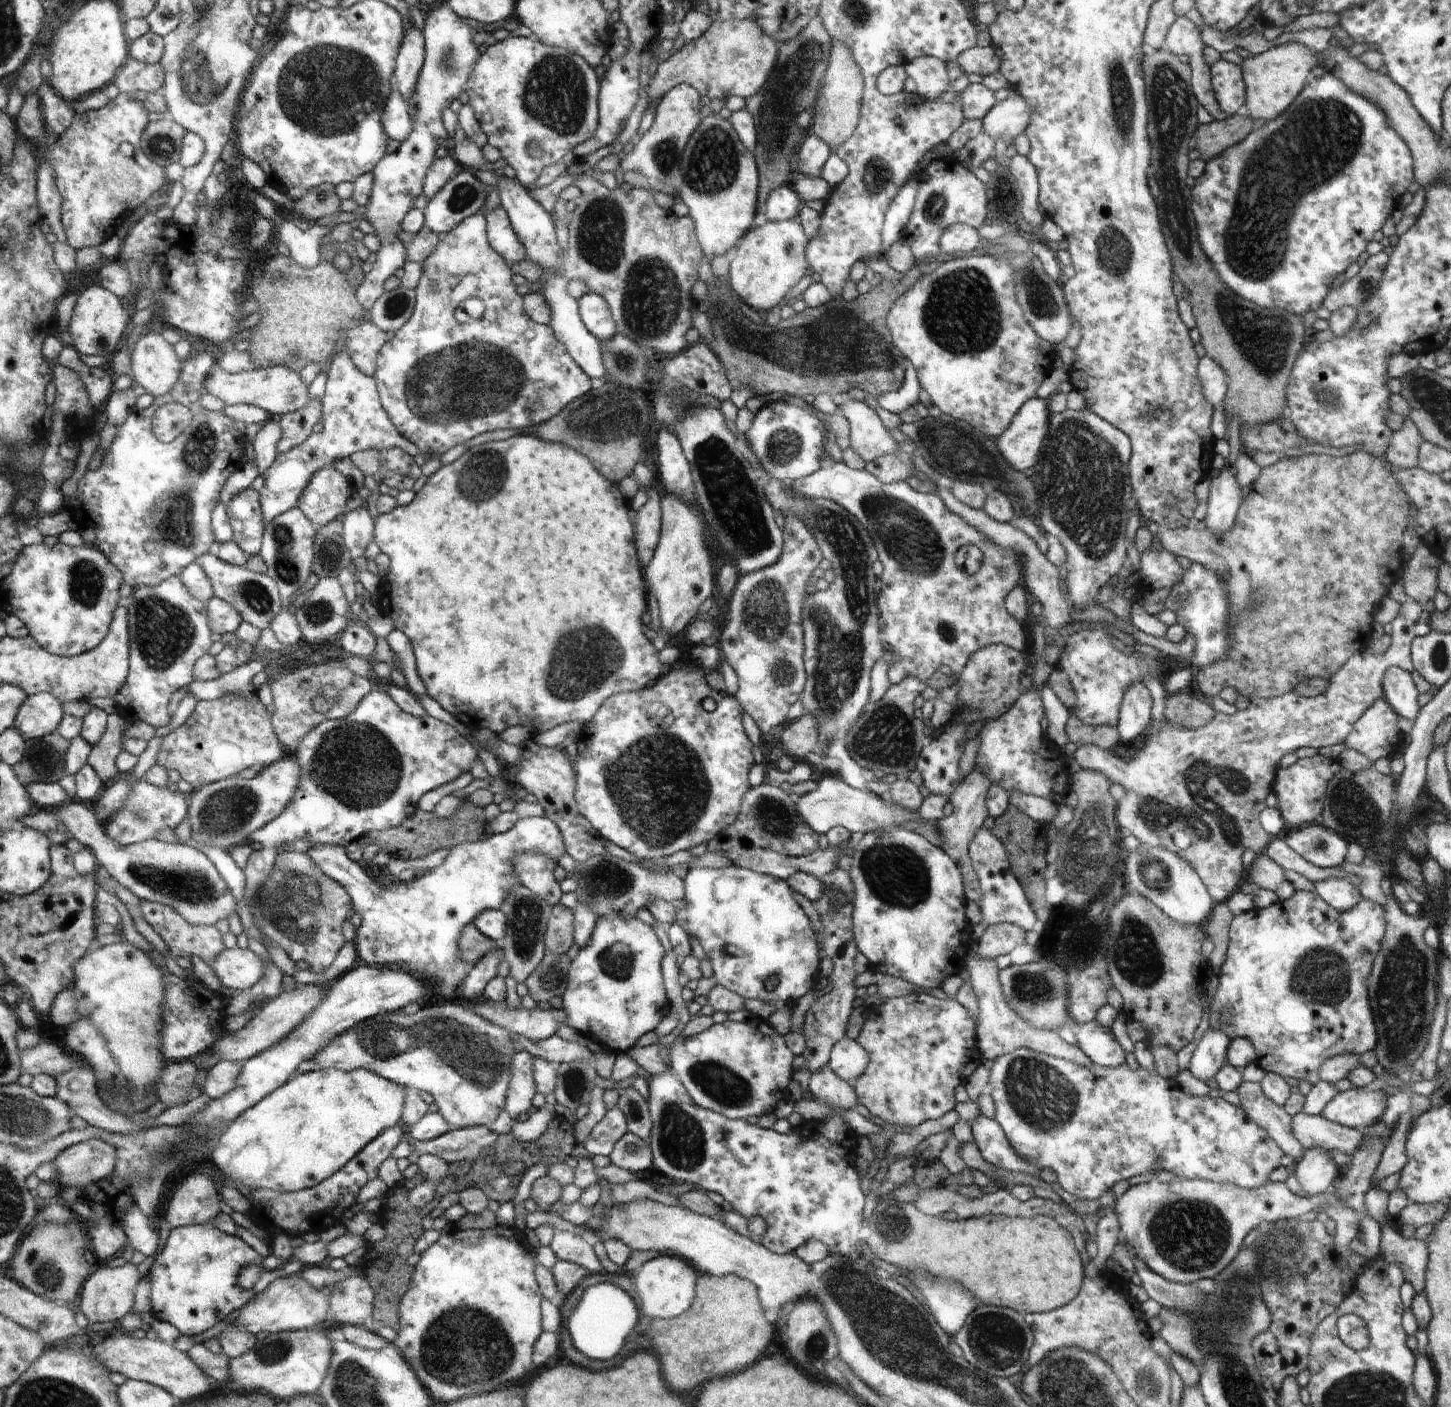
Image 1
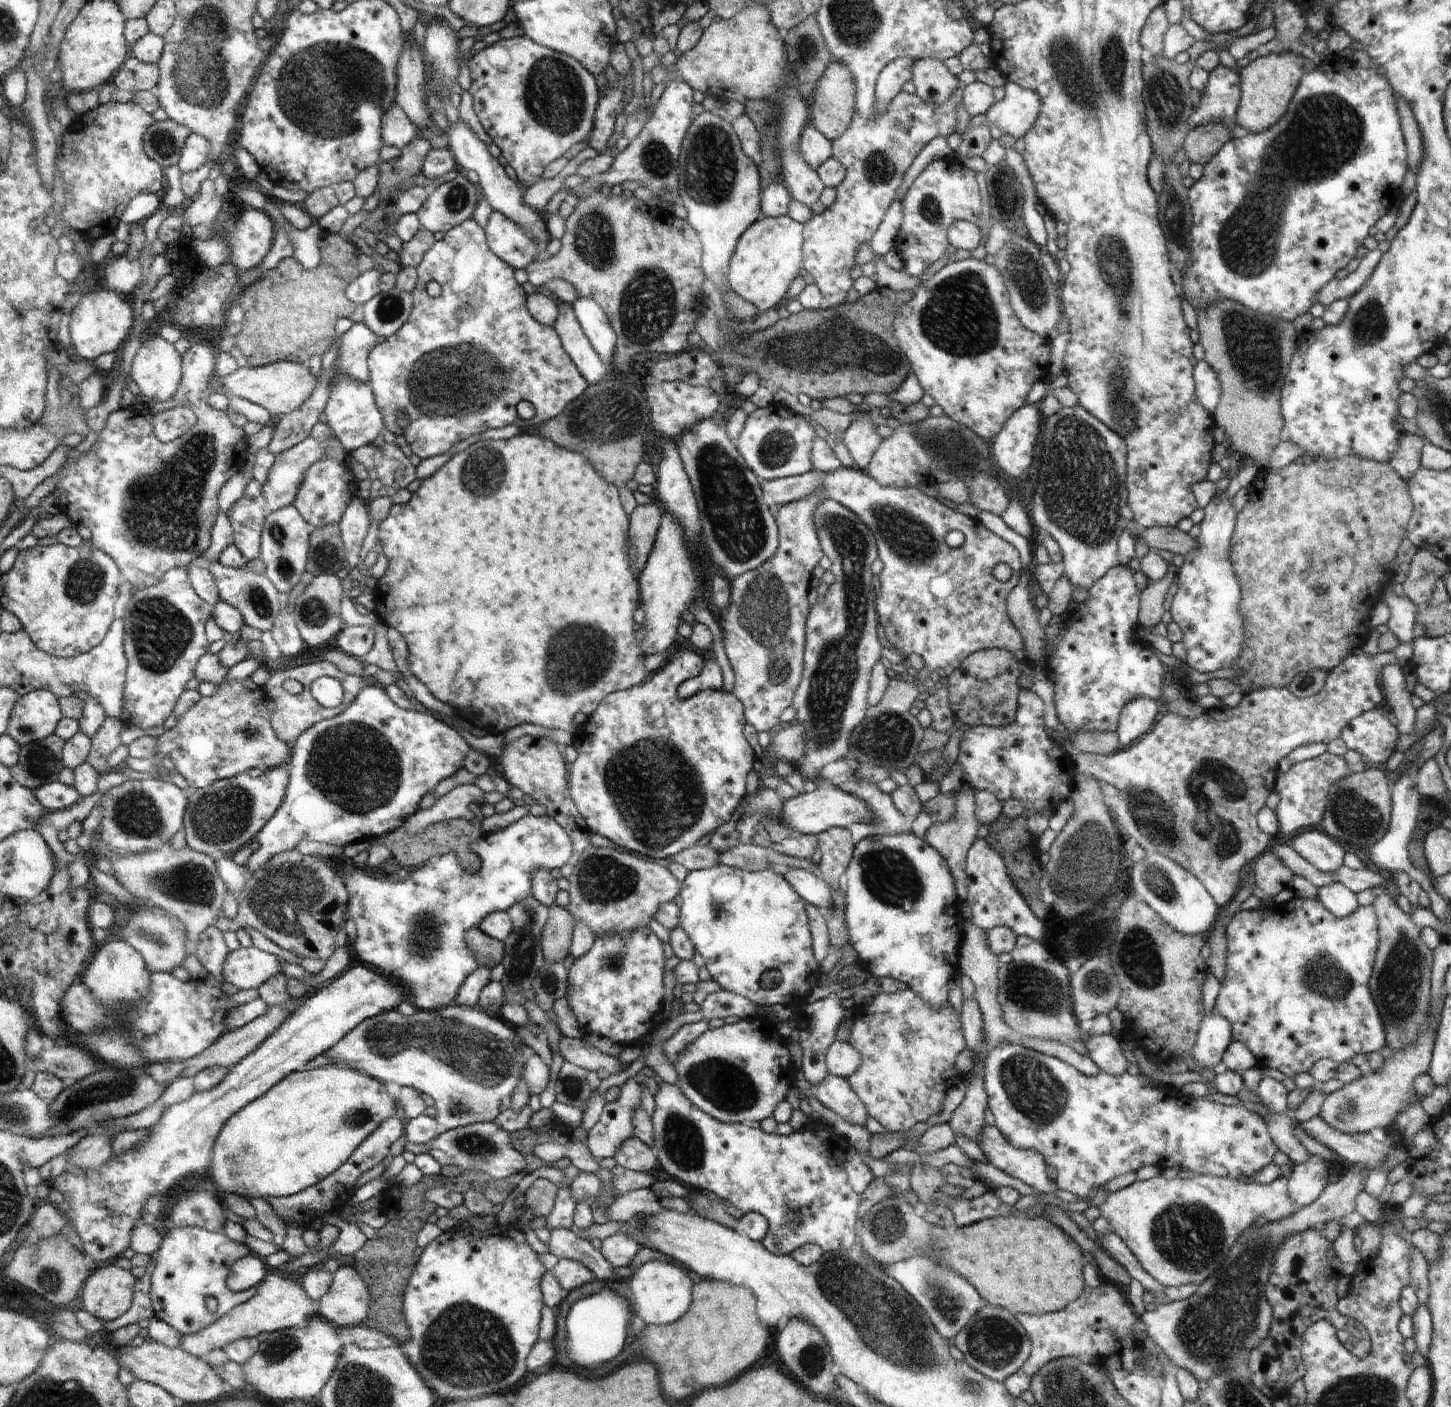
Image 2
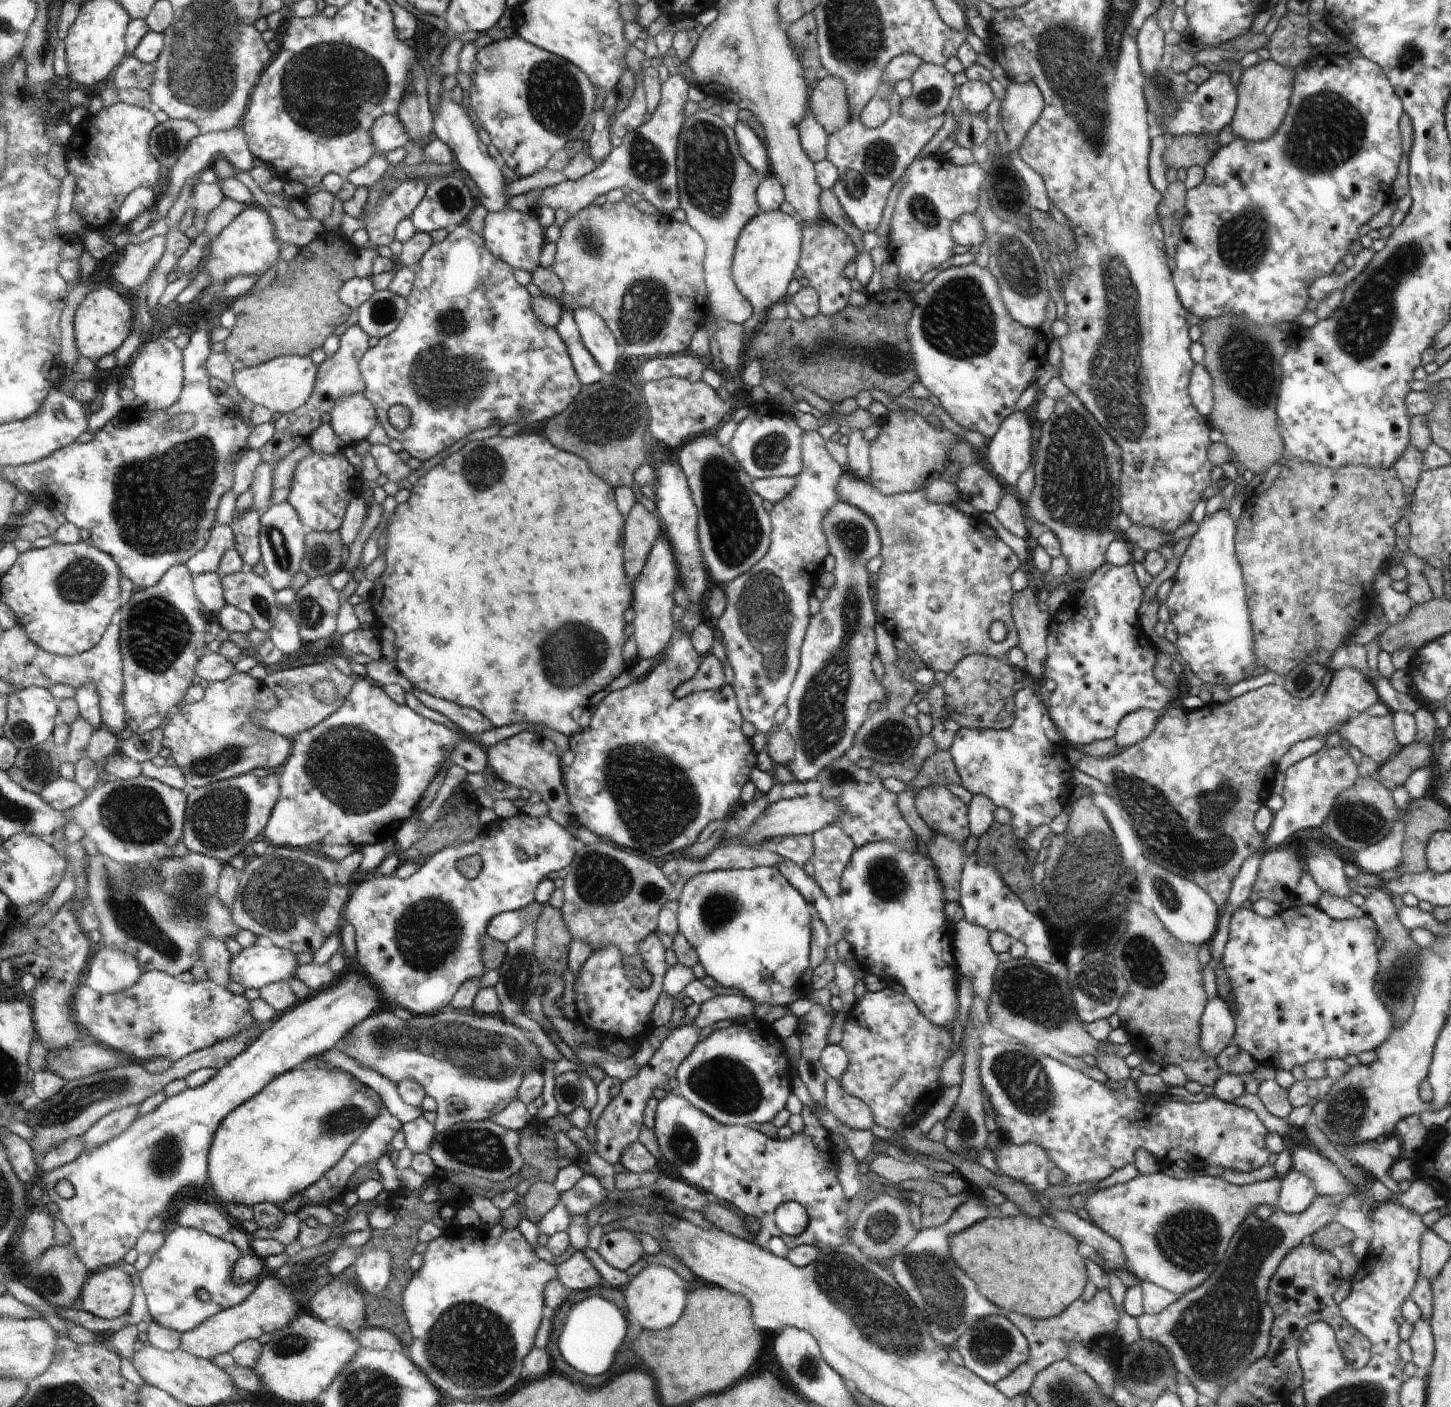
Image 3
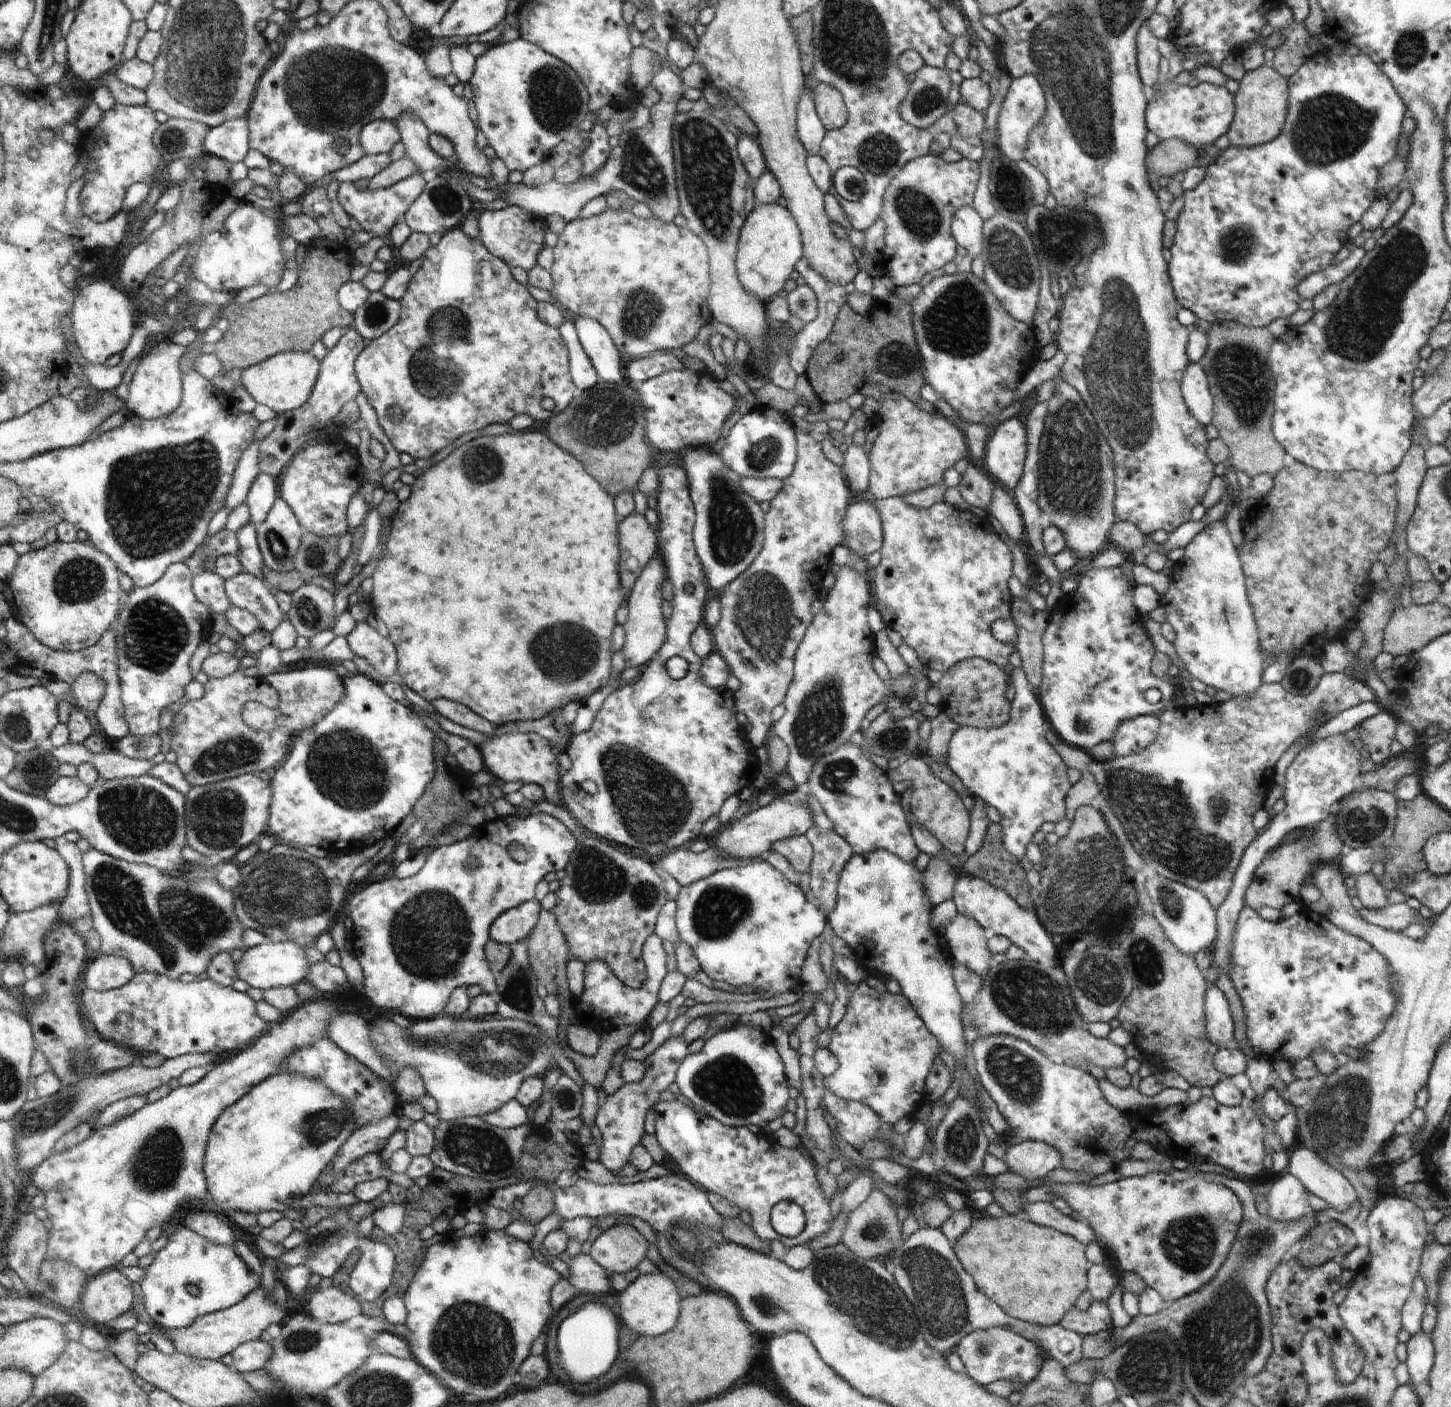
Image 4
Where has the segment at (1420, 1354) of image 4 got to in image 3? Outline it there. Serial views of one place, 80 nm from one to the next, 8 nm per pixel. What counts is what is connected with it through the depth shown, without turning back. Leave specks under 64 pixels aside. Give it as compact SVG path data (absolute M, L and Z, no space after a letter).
M1421 1316L1414 1322L1409 1343L1413 1352L1412 1361L1418 1366L1418 1372L1425 1375L1432 1364L1435 1351L1435 1342L1429 1320Z

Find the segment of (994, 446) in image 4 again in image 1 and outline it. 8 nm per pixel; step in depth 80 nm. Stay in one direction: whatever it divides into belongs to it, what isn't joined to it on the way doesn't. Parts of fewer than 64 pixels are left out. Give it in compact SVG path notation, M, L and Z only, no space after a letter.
M1036 396L1027 401L1028 406L1020 410L1020 418L1012 421L996 440L1003 457L1018 470L1038 462L1040 448L1049 434L1048 404Z

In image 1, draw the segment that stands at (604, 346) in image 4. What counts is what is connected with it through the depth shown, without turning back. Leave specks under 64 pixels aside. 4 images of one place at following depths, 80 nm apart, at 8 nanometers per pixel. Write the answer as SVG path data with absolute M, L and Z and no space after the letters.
M588 291L579 302L585 325L599 342L614 336L617 332L615 322L609 304L600 293Z

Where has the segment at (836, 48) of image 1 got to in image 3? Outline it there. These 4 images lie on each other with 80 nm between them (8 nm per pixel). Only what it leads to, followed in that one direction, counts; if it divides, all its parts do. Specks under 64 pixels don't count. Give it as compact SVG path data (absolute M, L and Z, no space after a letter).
M823 74L813 85L812 114L829 135L848 124L850 113L845 84L836 76Z

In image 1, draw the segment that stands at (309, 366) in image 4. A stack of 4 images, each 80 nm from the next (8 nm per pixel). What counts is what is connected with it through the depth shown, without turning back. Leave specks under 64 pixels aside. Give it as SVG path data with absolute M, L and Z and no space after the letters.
M276 365L265 369L254 368L251 371L237 373L228 372L215 366L207 376L204 393L210 393L220 398L226 405L254 405L262 408L271 418L281 418L286 413L294 412L307 406L308 384L303 381L298 371Z

